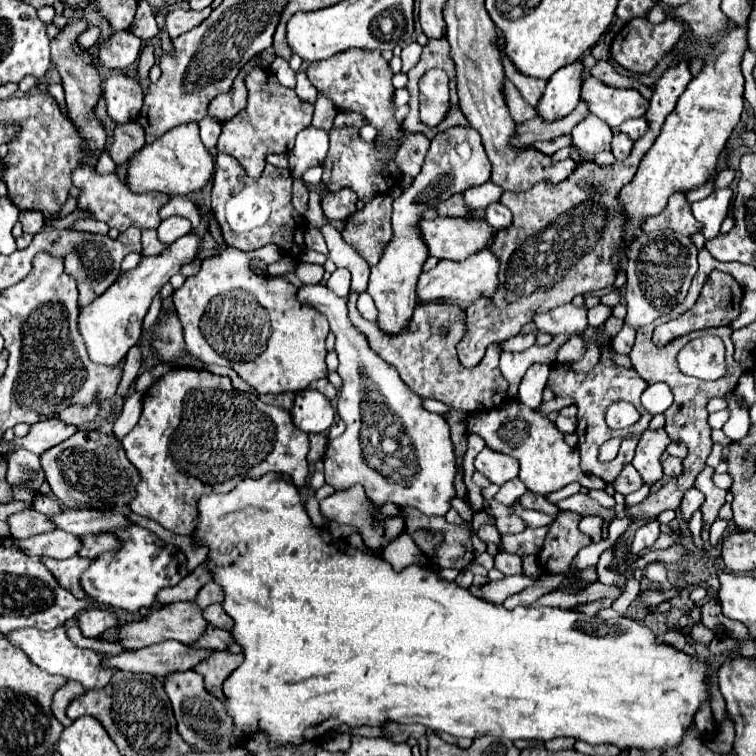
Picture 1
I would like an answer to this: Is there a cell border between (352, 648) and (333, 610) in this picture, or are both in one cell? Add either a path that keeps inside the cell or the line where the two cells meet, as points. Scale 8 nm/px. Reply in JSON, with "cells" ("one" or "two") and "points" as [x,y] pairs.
{"cells":"one","points":[[343,632]]}

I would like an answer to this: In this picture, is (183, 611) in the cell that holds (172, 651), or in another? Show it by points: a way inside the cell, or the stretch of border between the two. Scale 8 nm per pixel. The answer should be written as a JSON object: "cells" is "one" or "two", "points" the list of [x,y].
{"cells":"two","points":[[125,650],[139,650],[140,648],[151,646],[152,644],[166,642],[166,640],[176,640],[176,642],[181,642],[182,644],[189,645]]}

